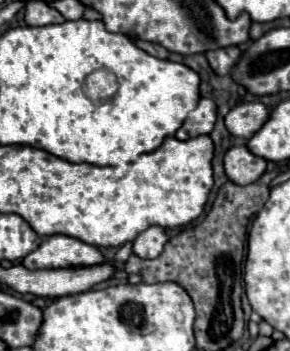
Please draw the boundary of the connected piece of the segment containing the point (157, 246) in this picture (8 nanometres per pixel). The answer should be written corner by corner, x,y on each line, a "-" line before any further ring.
149,226
145,232
141,232
133,242
133,254
139,258
155,258
163,252
163,246
167,242
165,228
161,226

